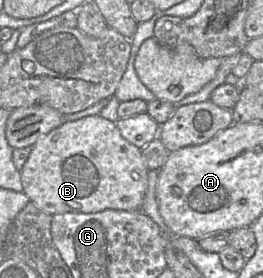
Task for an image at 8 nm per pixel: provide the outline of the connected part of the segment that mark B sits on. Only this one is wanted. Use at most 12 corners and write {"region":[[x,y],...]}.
{"region":[[116,122],[41,136],[20,170],[43,212],[141,210],[149,168]]}

